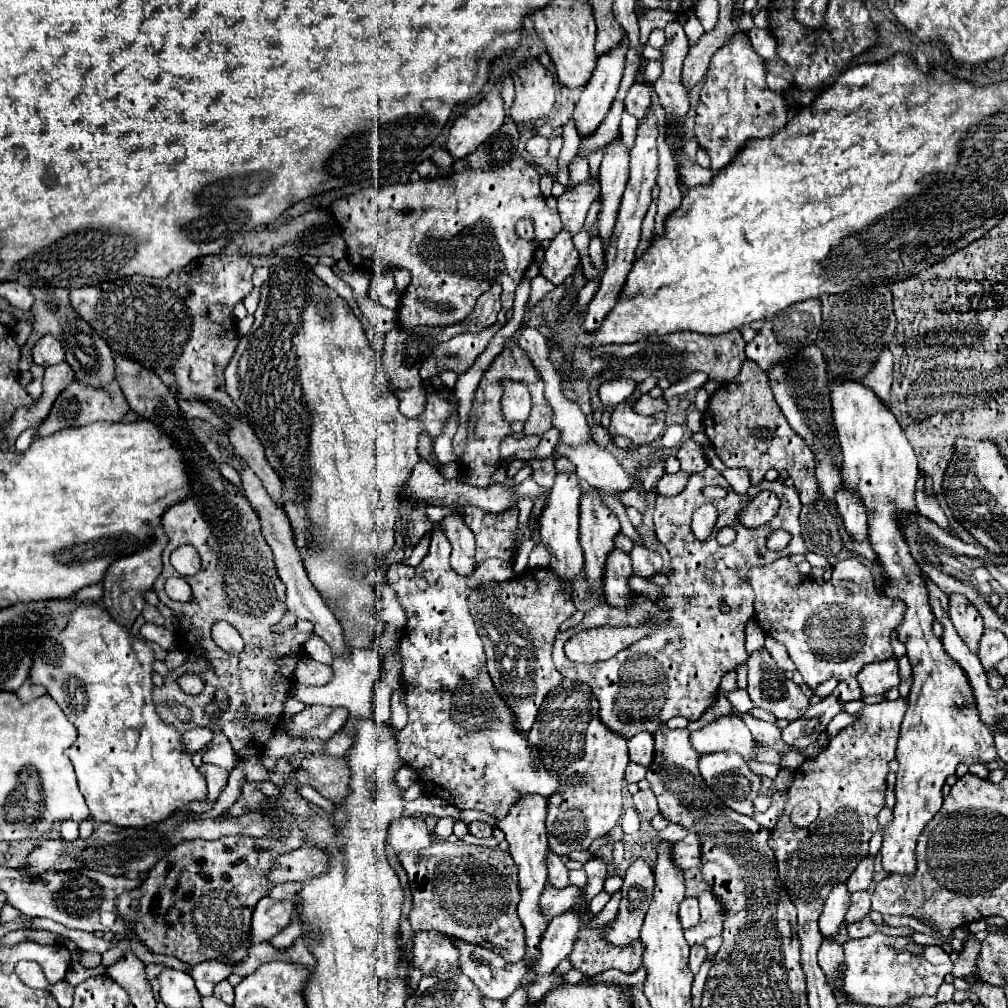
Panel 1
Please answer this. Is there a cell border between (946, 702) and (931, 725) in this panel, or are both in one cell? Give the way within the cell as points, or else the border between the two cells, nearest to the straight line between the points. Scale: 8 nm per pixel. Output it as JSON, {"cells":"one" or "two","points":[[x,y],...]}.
{"cells":"one","points":[[934,713]]}

